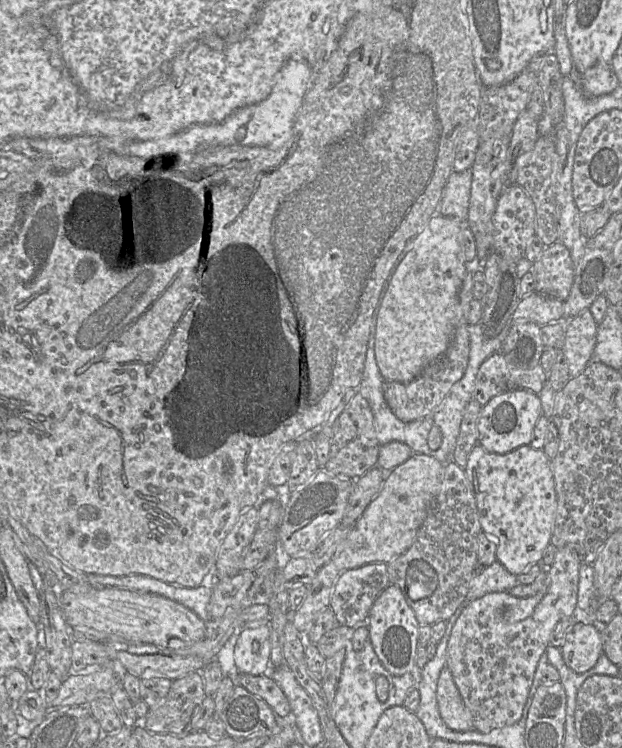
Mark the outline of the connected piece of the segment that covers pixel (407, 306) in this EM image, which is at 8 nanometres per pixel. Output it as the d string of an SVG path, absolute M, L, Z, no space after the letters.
M434 215L414 239L411 250L394 267L376 312L375 356L386 381L407 383L414 380L450 346L461 318L459 291L467 268L459 234L466 226L468 222Z

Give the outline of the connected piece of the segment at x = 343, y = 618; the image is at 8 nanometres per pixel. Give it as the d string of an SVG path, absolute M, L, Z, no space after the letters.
M383 562L344 571L334 584L329 605L338 624L353 629L366 624L376 598L389 584Z

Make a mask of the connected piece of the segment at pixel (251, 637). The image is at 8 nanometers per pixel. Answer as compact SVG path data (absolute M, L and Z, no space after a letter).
M268 623L241 631L234 648L235 665L239 672L258 676L270 670L270 634Z

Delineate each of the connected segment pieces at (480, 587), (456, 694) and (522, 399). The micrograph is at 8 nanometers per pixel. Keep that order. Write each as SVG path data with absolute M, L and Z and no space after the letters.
M499 561L487 567L478 565L462 606L467 607L471 601L488 593L509 592L517 584L517 576L511 574Z
M446 665L442 668L437 683L437 703L440 716L450 729L455 731L473 730L471 714Z
M524 389L499 394L482 407L477 428L478 444L486 451L496 454L506 454L520 446L530 445L541 415L539 395Z

